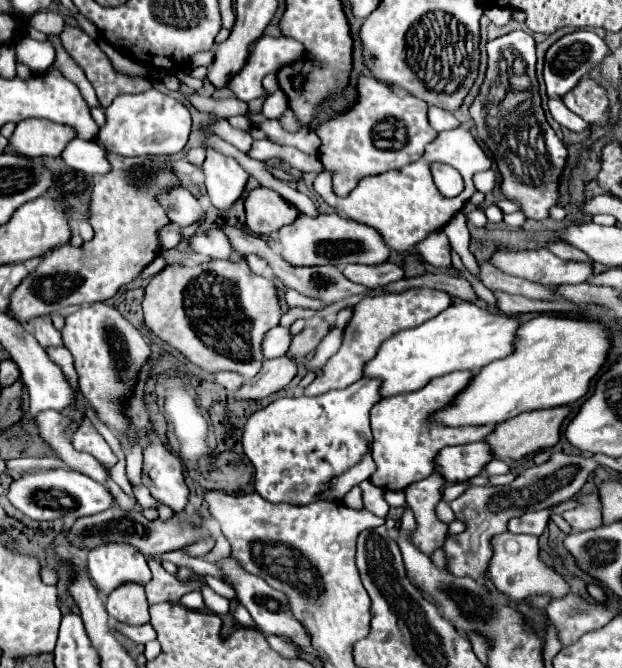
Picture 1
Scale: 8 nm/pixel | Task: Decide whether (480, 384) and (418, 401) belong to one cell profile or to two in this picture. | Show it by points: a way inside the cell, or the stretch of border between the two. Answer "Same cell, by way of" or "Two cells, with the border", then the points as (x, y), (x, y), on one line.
Two cells, with the border (473, 373), (473, 378), (452, 400), (452, 403), (436, 410), (429, 419), (431, 423), (441, 424), (450, 428), (461, 428), (464, 426), (493, 427)

